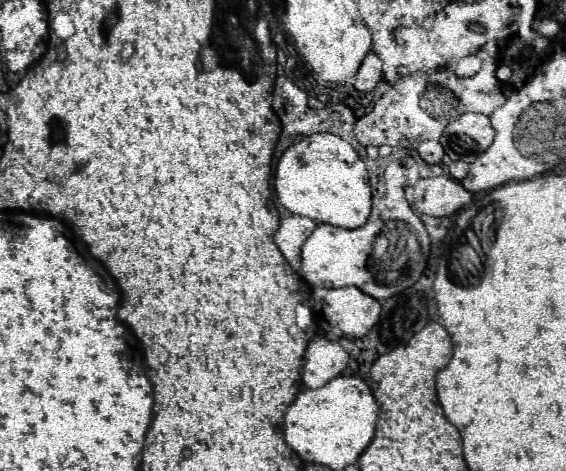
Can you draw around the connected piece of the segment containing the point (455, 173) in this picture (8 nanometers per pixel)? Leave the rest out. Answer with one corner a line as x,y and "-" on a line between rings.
456,160
456,162
452,162
452,164
450,164
450,168
448,168
448,170
450,170
450,176
452,176
454,180
458,180
458,182
460,182
460,180
468,174
468,164
466,164
466,162
462,162
462,160

